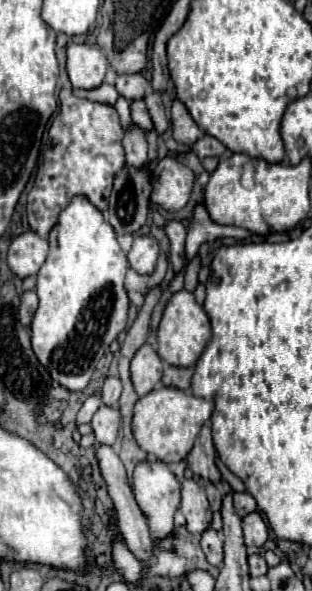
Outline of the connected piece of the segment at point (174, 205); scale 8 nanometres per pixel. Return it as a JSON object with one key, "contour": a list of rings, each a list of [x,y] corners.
{"contour":[[[167,156],[155,164],[151,182],[153,182],[151,202],[159,204],[169,212],[177,212],[191,198],[195,174],[177,158]]]}

